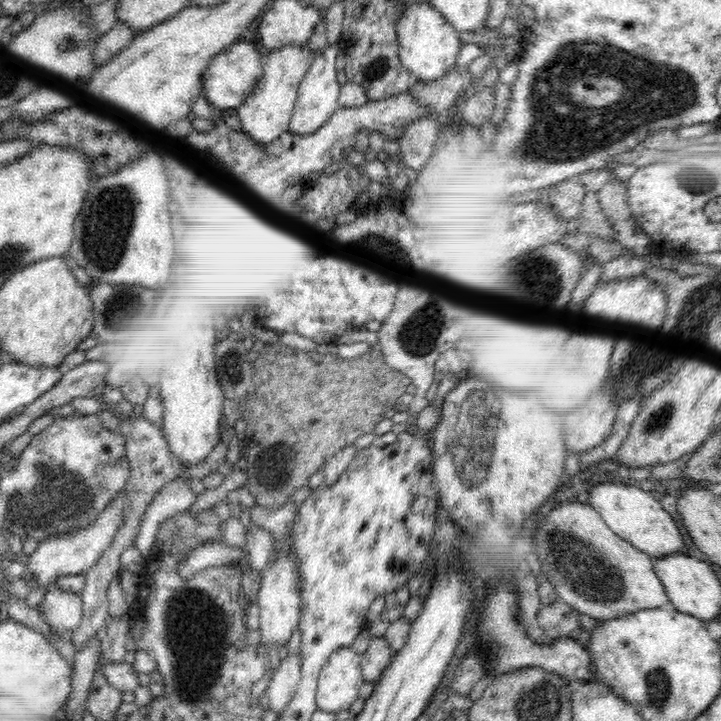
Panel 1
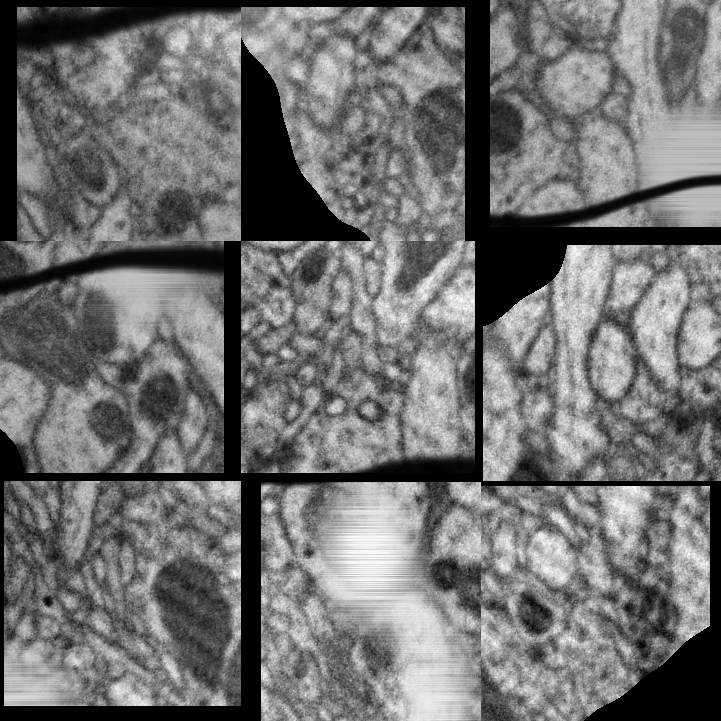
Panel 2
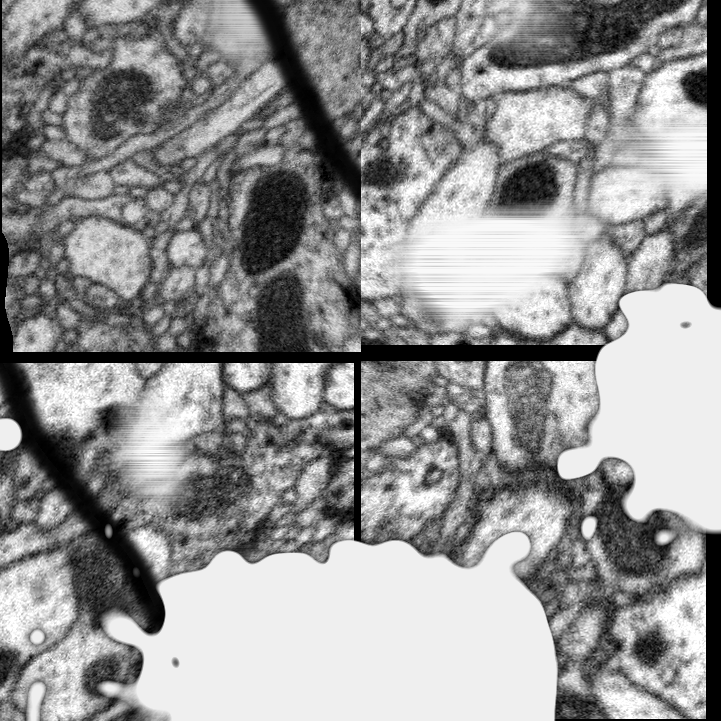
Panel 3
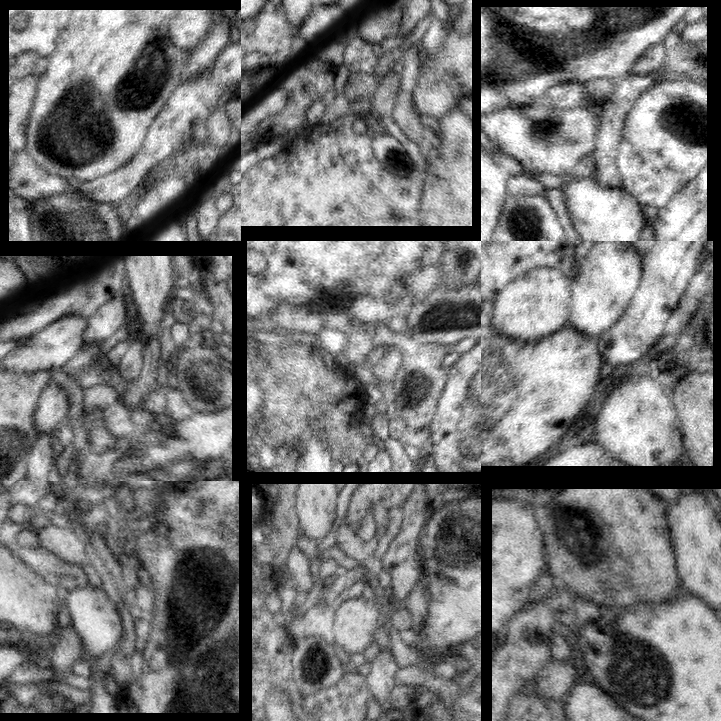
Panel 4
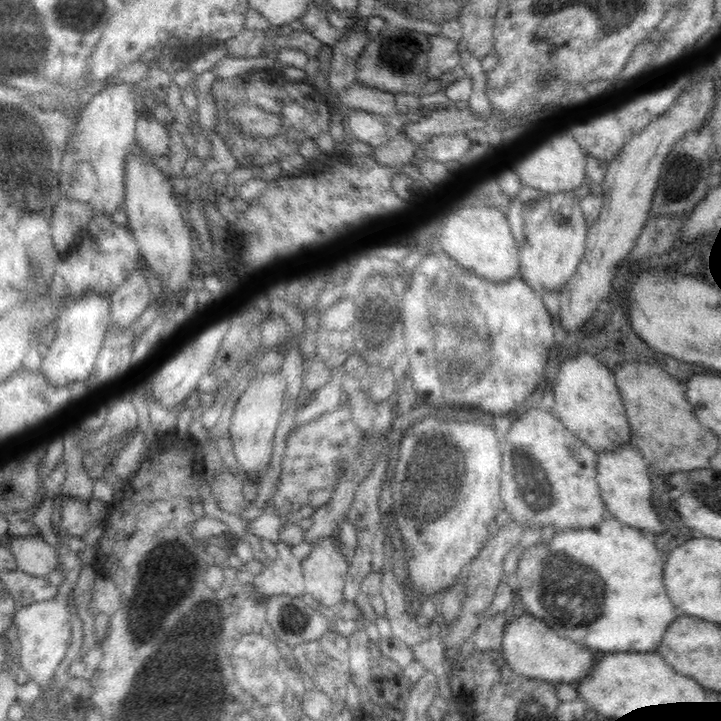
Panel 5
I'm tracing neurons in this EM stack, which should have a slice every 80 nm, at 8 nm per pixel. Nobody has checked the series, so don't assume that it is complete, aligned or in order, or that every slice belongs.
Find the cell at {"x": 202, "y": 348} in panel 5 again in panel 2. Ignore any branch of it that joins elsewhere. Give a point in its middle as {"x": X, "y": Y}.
{"x": 111, "y": 235}

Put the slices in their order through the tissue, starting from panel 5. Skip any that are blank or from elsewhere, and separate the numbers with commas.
5, 4, 2, 3, 1

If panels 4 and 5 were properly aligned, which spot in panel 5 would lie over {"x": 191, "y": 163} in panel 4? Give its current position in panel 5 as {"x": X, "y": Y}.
{"x": 132, "y": 93}

